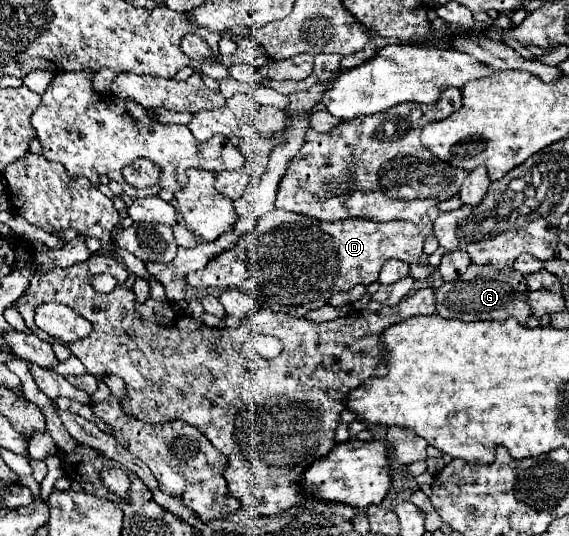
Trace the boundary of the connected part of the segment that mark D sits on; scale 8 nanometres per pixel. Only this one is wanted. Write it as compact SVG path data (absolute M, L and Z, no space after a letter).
M270 211L260 219L260 225L252 231L240 237L236 243L236 249L230 249L228 253L222 253L222 257L216 257L216 261L210 261L206 269L190 273L188 285L196 289L238 289L248 293L258 307L268 307L272 311L288 313L292 317L306 317L308 311L320 309L330 301L330 297L338 291L350 291L356 285L370 285L378 281L378 271L388 259L400 259L404 263L420 263L422 257L422 245L426 235L432 233L432 223L428 219L422 219L422 223L408 223L408 221L388 221L388 223L376 223L368 219L350 217L336 223L316 221L312 217L304 217L300 213L292 211Z

